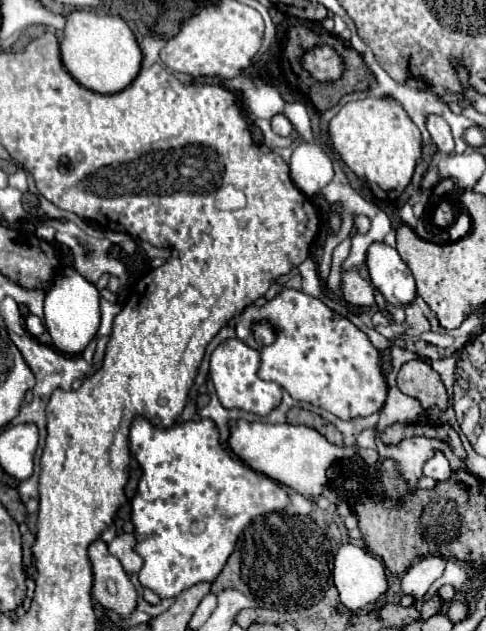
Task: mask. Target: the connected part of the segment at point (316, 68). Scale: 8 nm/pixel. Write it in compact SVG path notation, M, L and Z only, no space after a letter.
M327 45L315 47L305 53L303 67L317 79L317 81L335 81L343 73L341 57Z

